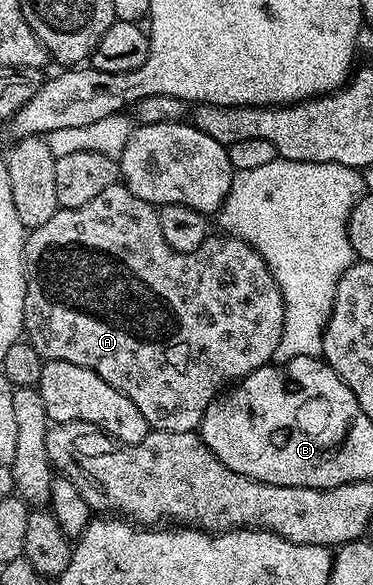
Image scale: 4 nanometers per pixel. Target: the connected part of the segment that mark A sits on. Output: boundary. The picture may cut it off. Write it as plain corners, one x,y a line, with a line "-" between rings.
123,182
110,185
110,189
102,189
98,197
92,198
87,205
78,209
56,211
50,221
31,228
24,241
24,335
27,342
38,349
41,359
45,361
70,361
70,365
82,365
98,373
98,377
102,377
106,385
118,389
118,393
130,397
130,401
138,405
138,413
146,417
151,430
170,433
196,431
213,399
229,385
244,379
259,367
269,366
276,359
278,341
282,341
284,302
278,289
278,281
274,281
266,261
256,252
255,247
235,235
220,234
213,234
201,247
194,249
194,253
172,251
170,245
166,245
166,237
162,237
159,210
153,204
142,201
142,197
134,197
134,193
130,193

